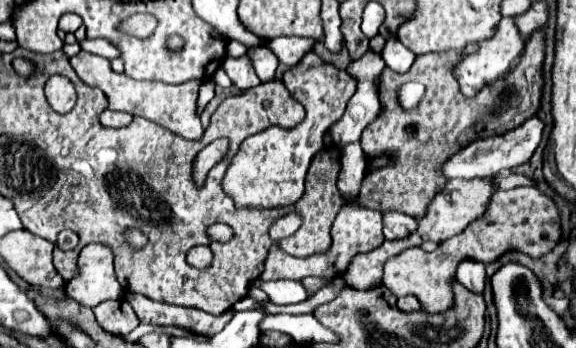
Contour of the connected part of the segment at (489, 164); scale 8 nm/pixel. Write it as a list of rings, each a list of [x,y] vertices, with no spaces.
[[[530,117],[522,125],[518,125],[516,129],[510,129],[500,135],[476,139],[476,141],[468,143],[466,147],[462,147],[458,153],[454,153],[442,165],[442,175],[446,179],[476,179],[476,177],[482,179],[482,177],[494,177],[502,169],[518,167],[518,165],[526,163],[532,157],[532,153],[536,151],[540,137],[542,137],[542,129],[544,129],[544,123],[538,117]]]

